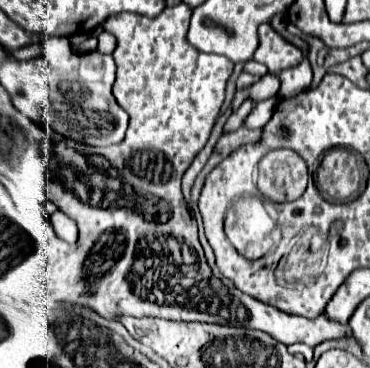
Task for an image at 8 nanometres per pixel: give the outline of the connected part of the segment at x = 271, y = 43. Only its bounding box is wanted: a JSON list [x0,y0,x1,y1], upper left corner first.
[253,23,303,73]

